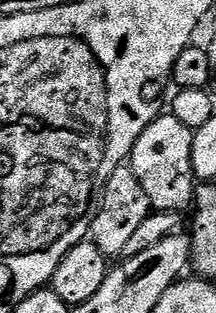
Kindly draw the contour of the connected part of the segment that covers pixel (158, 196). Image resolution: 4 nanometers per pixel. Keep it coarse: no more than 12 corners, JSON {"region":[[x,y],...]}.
{"region":[[172,115],[139,135],[131,168],[154,210],[194,204],[193,135]]}

